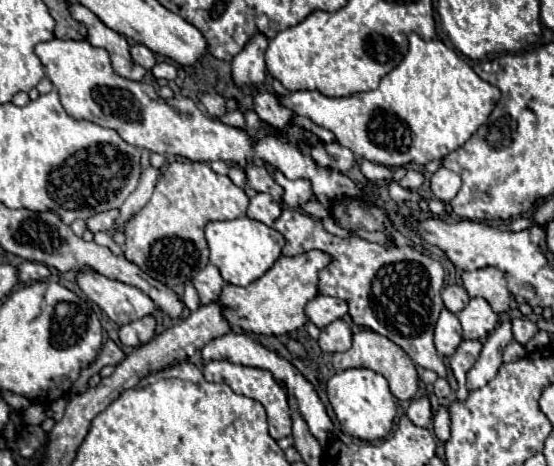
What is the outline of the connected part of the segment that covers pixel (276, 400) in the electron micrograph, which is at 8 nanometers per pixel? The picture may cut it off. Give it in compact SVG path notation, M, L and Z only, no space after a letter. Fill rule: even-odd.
M227 360L221 362L207 362L203 368L205 380L209 382L225 382L229 384L237 394L243 394L247 398L253 398L257 402L261 402L267 410L267 422L269 422L269 434L275 440L281 440L283 436L291 434L291 408L287 402L287 394L285 390L277 384L277 380L271 376L271 372L261 370L261 368L249 368L249 366L241 366L241 364L233 364Z

